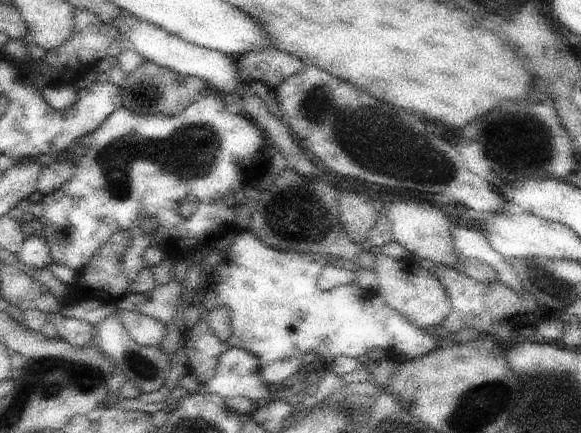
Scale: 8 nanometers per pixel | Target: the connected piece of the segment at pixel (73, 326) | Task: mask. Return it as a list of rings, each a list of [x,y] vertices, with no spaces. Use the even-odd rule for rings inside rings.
[[[51,313],[48,319],[56,327],[59,338],[73,348],[88,347],[94,342],[96,330],[90,322],[66,317],[59,313]]]

